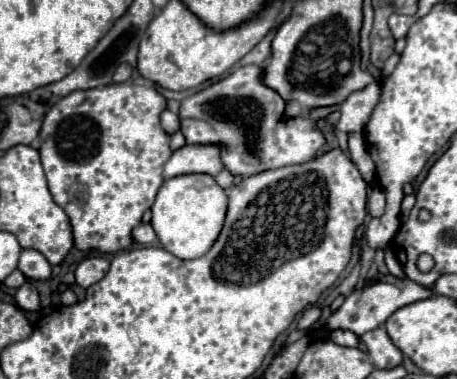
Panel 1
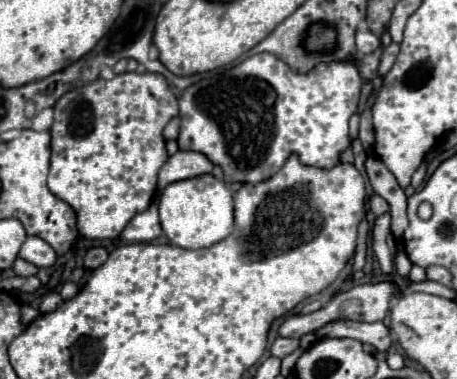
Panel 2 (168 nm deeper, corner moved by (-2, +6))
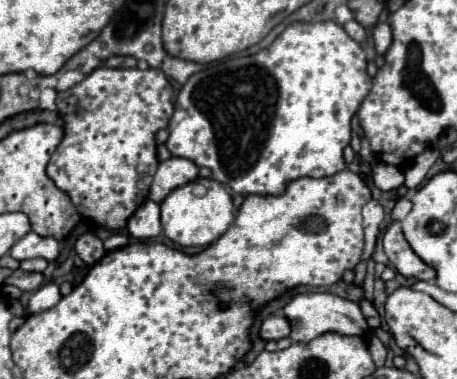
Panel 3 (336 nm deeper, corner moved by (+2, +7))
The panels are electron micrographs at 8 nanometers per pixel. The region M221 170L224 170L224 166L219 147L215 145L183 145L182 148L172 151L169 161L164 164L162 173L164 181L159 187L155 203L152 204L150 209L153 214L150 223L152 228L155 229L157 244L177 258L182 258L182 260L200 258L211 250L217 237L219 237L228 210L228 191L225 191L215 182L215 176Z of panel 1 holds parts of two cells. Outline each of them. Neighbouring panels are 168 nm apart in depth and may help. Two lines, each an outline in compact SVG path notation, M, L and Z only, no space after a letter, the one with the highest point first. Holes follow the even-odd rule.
M183 145L172 151L169 161L164 164L162 176L164 180L191 174L215 177L221 170L224 166L218 146Z
M175 176L163 181L150 210L157 244L177 258L193 260L207 254L219 237L228 210L228 191L215 182L214 176Z

